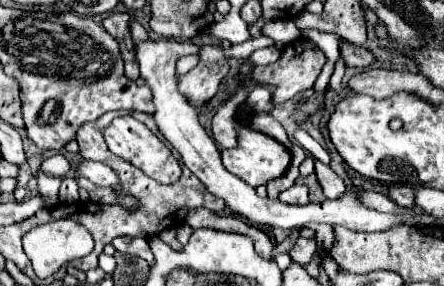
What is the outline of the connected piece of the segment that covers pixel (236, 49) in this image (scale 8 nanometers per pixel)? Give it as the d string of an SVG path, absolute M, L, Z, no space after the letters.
M258 37L258 39L248 39L248 41L244 41L244 43L236 43L236 45L230 45L230 47L222 47L222 45L218 45L220 49L222 49L222 53L224 53L224 57L236 57L236 59L248 59L256 49L262 49L262 47L270 47L270 45L274 45L276 41L274 39L270 39L270 37Z

